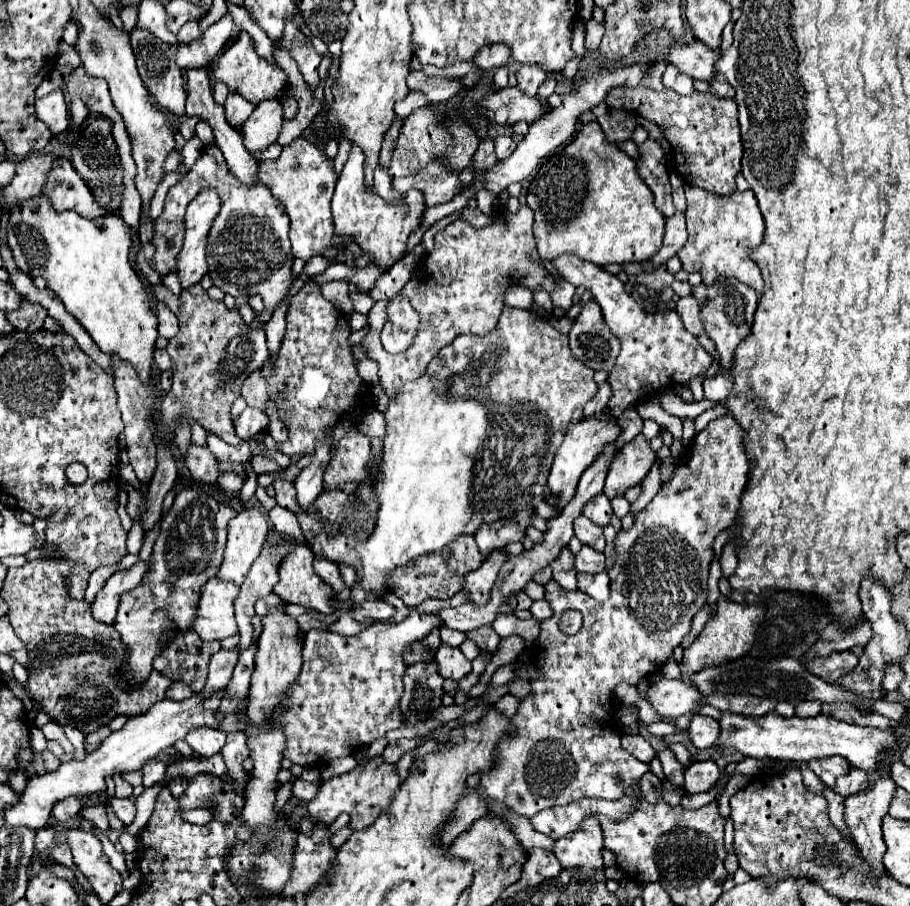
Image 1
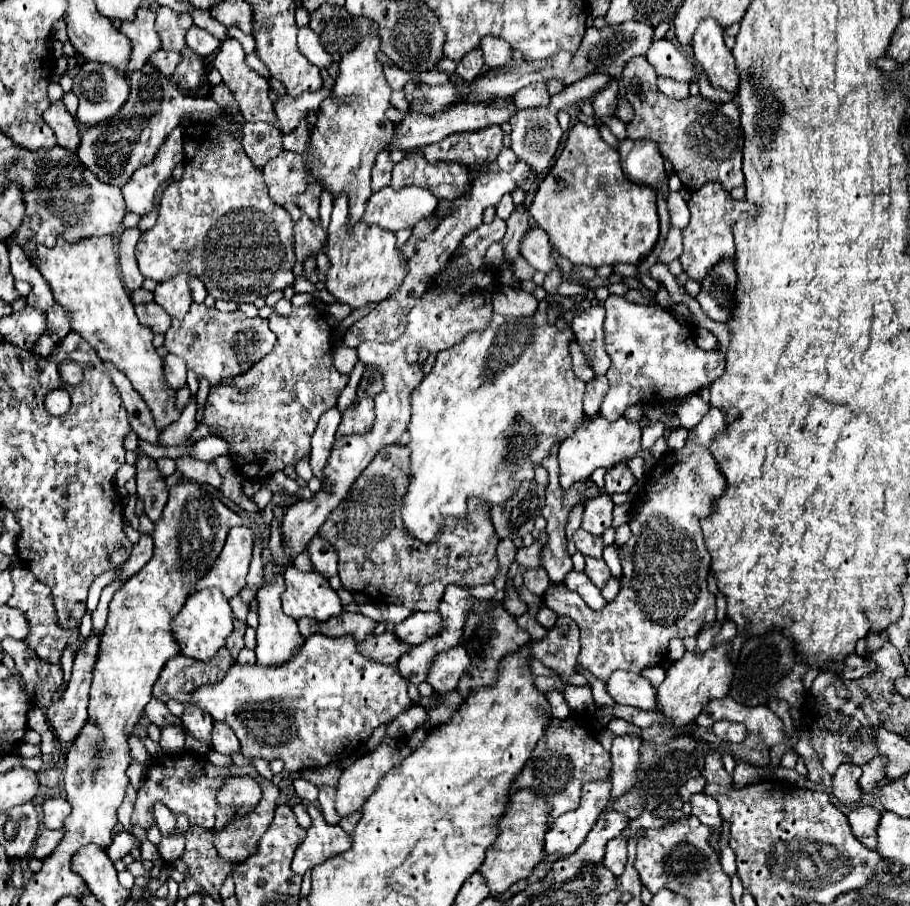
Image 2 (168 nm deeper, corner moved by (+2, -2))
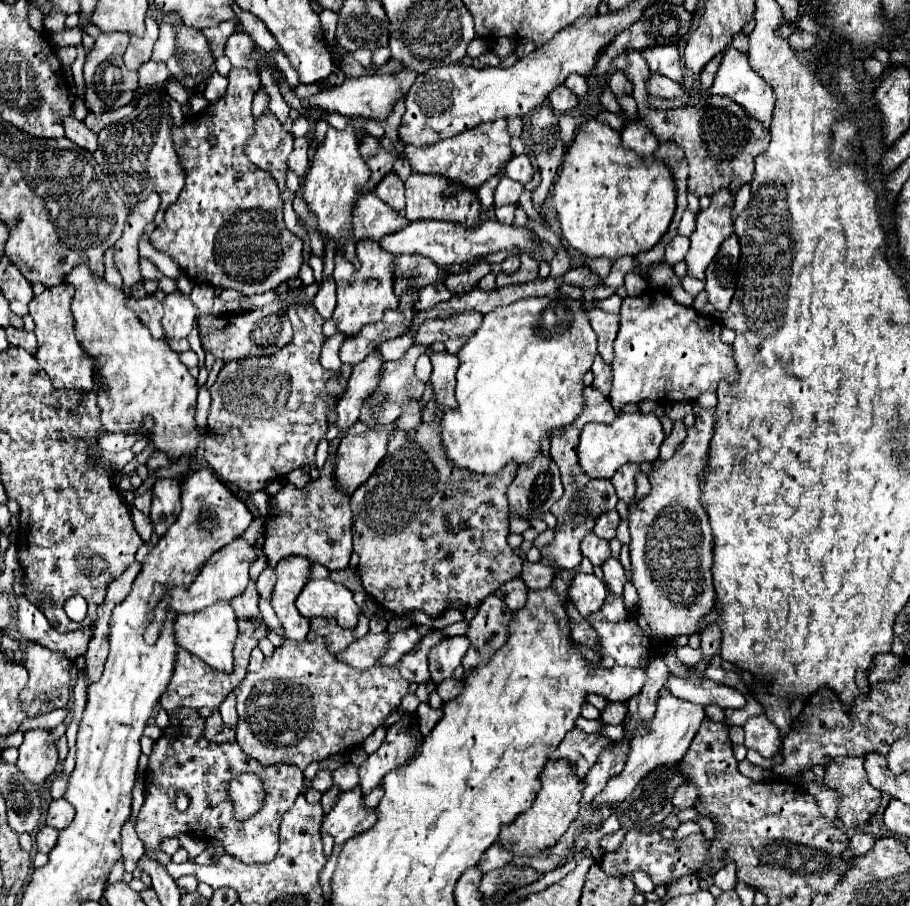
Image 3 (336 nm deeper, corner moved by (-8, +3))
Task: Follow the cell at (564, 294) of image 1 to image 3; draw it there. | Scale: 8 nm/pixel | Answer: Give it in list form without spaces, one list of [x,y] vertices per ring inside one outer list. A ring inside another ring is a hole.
[[[557,250],[555,258],[551,260],[551,276],[561,278],[569,268],[571,268],[571,260],[569,260],[567,252],[565,250]]]

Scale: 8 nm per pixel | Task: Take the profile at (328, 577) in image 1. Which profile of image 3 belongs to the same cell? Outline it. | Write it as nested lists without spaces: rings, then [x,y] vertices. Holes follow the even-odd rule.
[[[335,458],[325,462],[321,476],[309,482],[305,488],[285,484],[277,498],[271,496],[271,510],[265,518],[265,544],[263,552],[269,566],[275,568],[279,560],[287,556],[305,556],[311,562],[319,562],[329,570],[347,568],[351,558],[351,508],[349,496],[335,490],[333,484]]]

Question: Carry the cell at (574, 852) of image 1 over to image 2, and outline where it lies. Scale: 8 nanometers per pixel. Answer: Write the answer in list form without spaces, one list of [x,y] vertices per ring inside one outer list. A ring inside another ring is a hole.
[[[589,781],[581,789],[581,803],[577,809],[563,813],[561,817],[553,819],[551,829],[547,831],[545,851],[567,857],[569,853],[575,853],[585,841],[589,829],[593,829],[593,823],[597,821],[599,813],[607,807],[611,795],[611,781]]]

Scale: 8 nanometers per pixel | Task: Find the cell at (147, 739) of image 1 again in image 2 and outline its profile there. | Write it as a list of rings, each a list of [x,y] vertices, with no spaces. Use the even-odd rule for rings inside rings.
[[[321,633],[311,635],[285,665],[233,665],[221,683],[197,689],[191,701],[235,731],[241,753],[247,759],[281,759],[285,771],[323,767],[349,757],[349,753],[361,747],[379,725],[391,723],[399,713],[411,707],[407,681],[397,673],[395,665],[381,665],[365,659],[357,651],[357,641],[353,641],[353,637],[335,639]]]

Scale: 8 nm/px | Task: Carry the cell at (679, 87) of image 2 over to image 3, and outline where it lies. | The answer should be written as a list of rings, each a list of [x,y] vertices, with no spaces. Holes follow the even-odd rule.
[[[653,74],[647,82],[649,86],[649,94],[655,96],[655,98],[683,98],[685,96],[685,86],[675,82],[675,80],[667,80],[665,76],[659,76],[659,74]]]

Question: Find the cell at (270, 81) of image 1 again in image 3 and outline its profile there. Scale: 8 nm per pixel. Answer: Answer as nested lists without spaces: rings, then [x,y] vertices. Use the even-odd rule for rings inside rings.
[[[233,32],[225,46],[225,56],[231,60],[235,68],[247,68],[255,72],[255,64],[251,64],[251,52],[255,50],[253,40],[243,32]]]

